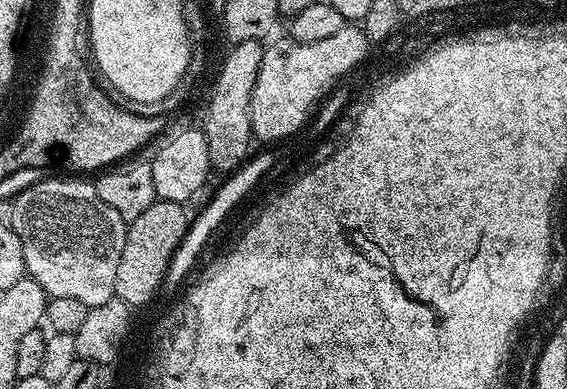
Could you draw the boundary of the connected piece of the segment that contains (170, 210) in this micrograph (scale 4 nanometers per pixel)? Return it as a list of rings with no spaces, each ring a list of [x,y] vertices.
[[[154,200],[151,208],[146,208],[144,212],[135,216],[135,220],[128,223],[125,232],[125,243],[123,244],[123,256],[119,256],[119,268],[115,271],[115,296],[130,306],[145,306],[157,293],[162,293],[167,276],[167,268],[183,240],[183,236],[189,231],[191,214],[188,214],[186,203],[183,202],[163,202]]]

